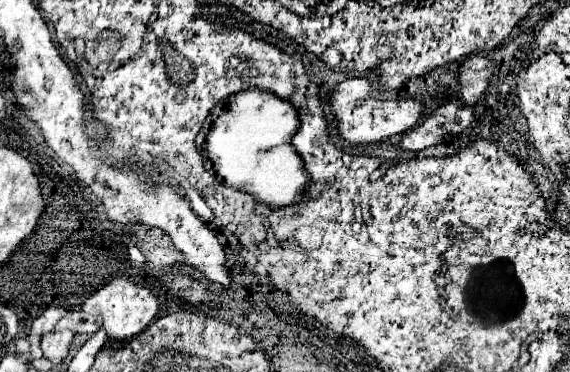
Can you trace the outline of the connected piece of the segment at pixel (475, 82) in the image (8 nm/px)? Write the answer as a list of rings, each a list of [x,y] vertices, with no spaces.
[[[474,55],[468,61],[464,61],[460,65],[460,77],[458,77],[462,85],[460,101],[466,105],[474,105],[476,101],[480,101],[486,93],[486,87],[496,67],[498,67],[496,61],[482,55]]]

